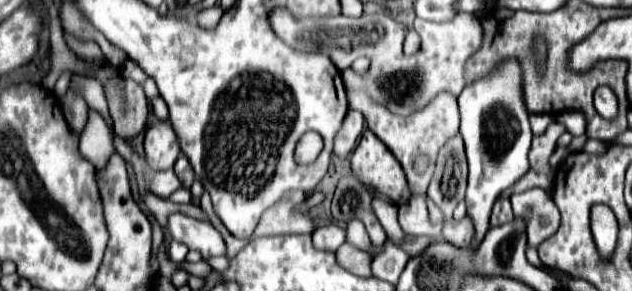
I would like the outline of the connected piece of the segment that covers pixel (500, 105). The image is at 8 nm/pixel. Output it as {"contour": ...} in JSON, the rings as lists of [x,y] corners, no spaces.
{"contour":[[[504,61],[484,81],[476,81],[458,97],[460,107],[460,135],[466,145],[468,157],[468,189],[466,211],[474,223],[474,239],[470,249],[476,249],[488,231],[488,219],[494,201],[510,189],[518,179],[530,171],[530,123],[520,101],[520,65],[518,61]]]}

